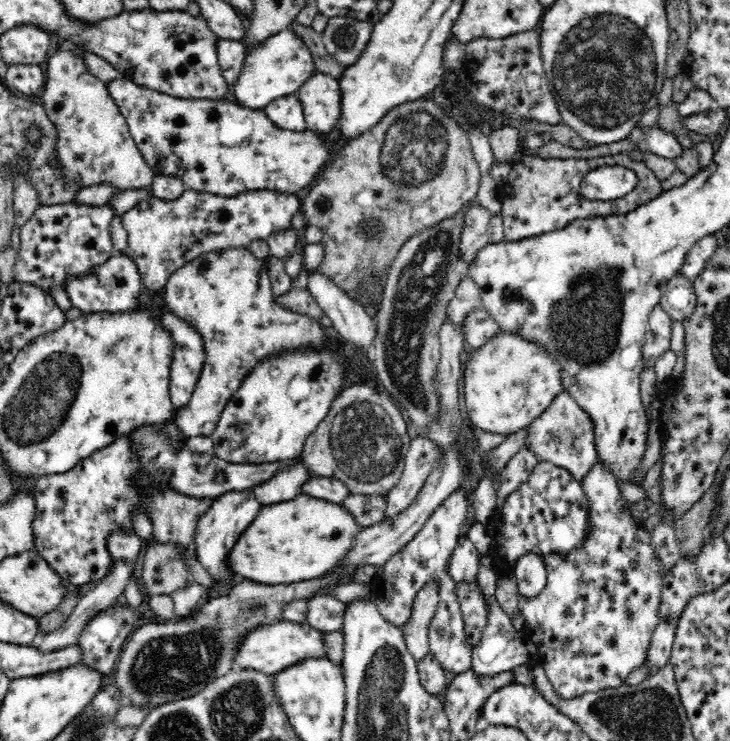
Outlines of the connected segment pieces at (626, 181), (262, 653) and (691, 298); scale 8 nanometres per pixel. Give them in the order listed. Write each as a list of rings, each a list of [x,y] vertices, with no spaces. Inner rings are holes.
[[[604,166],[584,177],[579,184],[579,192],[588,199],[609,203],[632,192],[637,182],[635,173],[627,168]]]
[[[280,620],[276,624],[264,624],[244,636],[240,642],[240,650],[234,660],[235,668],[254,668],[254,670],[274,675],[296,666],[304,660],[329,660],[328,643],[325,632],[314,628],[311,624],[300,624],[288,620]]]
[[[681,273],[675,274],[667,283],[659,298],[659,305],[672,320],[682,320],[694,308],[695,294],[691,279]]]

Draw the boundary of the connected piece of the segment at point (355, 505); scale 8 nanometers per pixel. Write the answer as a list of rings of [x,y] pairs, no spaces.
[[[388,493],[374,495],[352,494],[342,502],[350,509],[354,519],[363,527],[368,527],[386,519],[388,514]]]

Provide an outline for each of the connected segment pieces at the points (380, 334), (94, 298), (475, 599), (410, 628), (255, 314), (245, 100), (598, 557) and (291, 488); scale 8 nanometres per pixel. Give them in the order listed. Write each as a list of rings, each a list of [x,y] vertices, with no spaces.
[[[458,212],[457,216],[442,220],[423,231],[411,236],[402,246],[387,276],[387,283],[383,292],[381,304],[375,308],[376,336],[373,342],[372,359],[375,373],[379,379],[378,388],[397,404],[404,421],[409,424],[412,438],[422,437],[429,439],[431,425],[438,423],[448,414],[444,405],[442,393],[436,385],[438,370],[440,370],[441,346],[439,343],[440,325],[447,316],[446,308],[454,296],[459,280],[468,275],[468,264],[460,260],[458,243],[460,229],[464,224],[464,214]]]
[[[115,253],[104,263],[97,264],[93,271],[86,274],[68,277],[63,282],[63,290],[67,294],[71,306],[79,308],[83,314],[95,312],[118,312],[135,309],[137,294],[144,288],[138,265],[134,257],[126,253]]]
[[[477,578],[472,582],[457,582],[455,593],[460,605],[462,620],[465,623],[467,643],[473,647],[478,646],[483,632],[488,626],[488,618],[490,618],[488,599],[486,599]]]
[[[426,584],[413,598],[410,616],[399,628],[403,632],[410,654],[420,660],[430,650],[430,624],[439,608],[439,594],[436,584]]]
[[[228,247],[203,252],[173,272],[163,290],[164,300],[170,312],[196,327],[204,337],[206,345],[204,368],[191,399],[174,414],[177,426],[187,438],[210,437],[214,433],[225,404],[255,364],[282,349],[297,349],[297,346],[310,343],[317,345],[325,337],[324,329],[318,325],[317,320],[280,308],[279,304],[274,302],[275,295],[265,271],[265,259],[254,257],[247,247]]]
[[[290,27],[270,36],[262,44],[250,46],[250,49],[252,52],[246,54],[241,76],[234,85],[234,96],[244,107],[264,108],[280,97],[297,94],[318,73],[310,47]]]
[[[598,458],[592,468],[580,480],[582,489],[589,499],[588,505],[588,525],[590,525],[590,536],[584,542],[584,546],[580,550],[572,550],[568,557],[560,557],[560,555],[549,555],[545,557],[544,567],[546,568],[547,583],[542,589],[542,592],[532,598],[532,600],[519,599],[519,608],[521,616],[523,616],[524,624],[520,629],[525,636],[525,641],[528,644],[536,647],[536,653],[529,656],[528,665],[531,667],[540,666],[544,670],[548,680],[552,683],[556,692],[561,698],[576,698],[582,696],[583,692],[598,692],[606,688],[618,688],[623,684],[626,677],[635,667],[640,667],[643,660],[647,656],[648,643],[650,642],[652,631],[657,627],[658,617],[656,609],[659,605],[661,588],[663,587],[664,573],[660,573],[658,563],[656,563],[656,553],[654,553],[651,545],[651,533],[646,533],[640,524],[634,524],[631,516],[623,510],[623,505],[626,501],[621,498],[616,482],[618,477],[616,473],[612,473],[612,468],[605,464],[604,460]]]
[[[300,457],[295,458],[290,464],[280,467],[270,480],[256,484],[251,492],[262,507],[295,500],[313,475],[315,476]]]

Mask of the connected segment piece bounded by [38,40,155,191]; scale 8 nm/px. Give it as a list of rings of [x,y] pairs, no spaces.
[[[62,40],[58,44],[57,54],[49,58],[48,76],[46,76],[45,88],[38,101],[48,111],[48,117],[58,131],[58,159],[60,169],[66,177],[78,179],[82,186],[98,183],[112,183],[122,191],[151,186],[154,174],[152,169],[144,162],[144,157],[132,138],[126,119],[119,108],[109,97],[106,84],[96,77],[88,74],[83,67],[79,54],[83,48]]]

